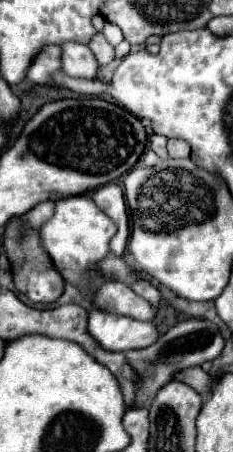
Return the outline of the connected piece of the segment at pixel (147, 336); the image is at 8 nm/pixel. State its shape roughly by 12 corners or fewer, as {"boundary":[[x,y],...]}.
{"boundary":[[91,307],[87,329],[111,351],[143,349],[153,323]]}

